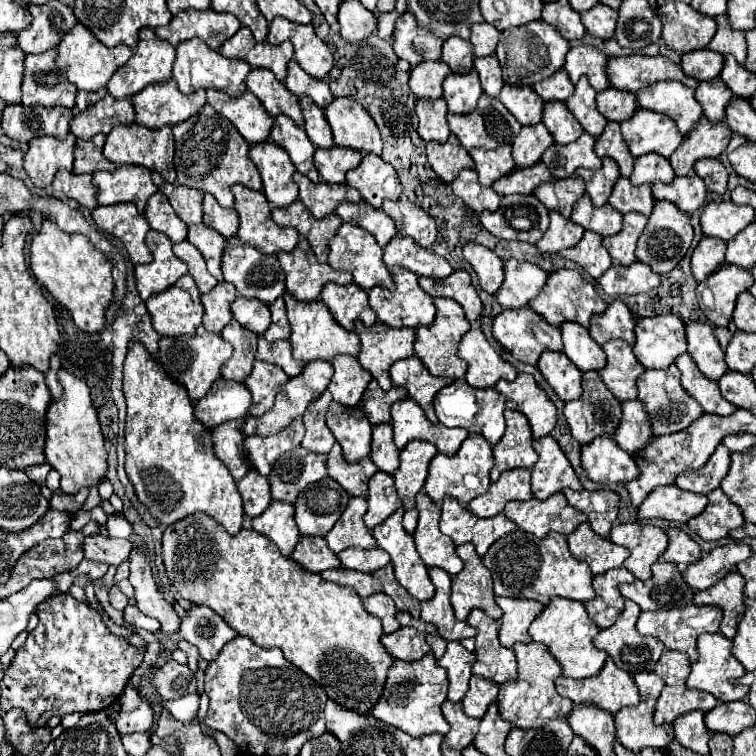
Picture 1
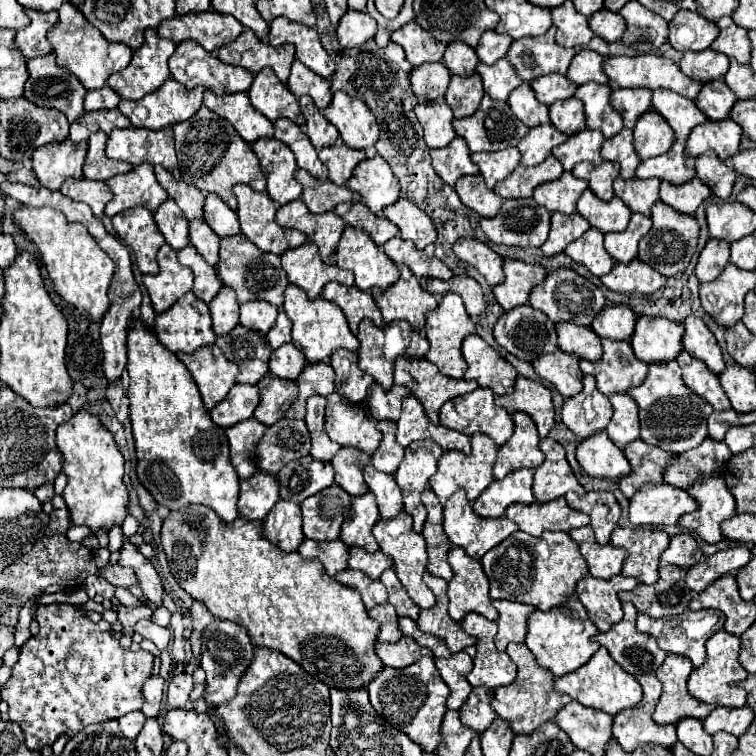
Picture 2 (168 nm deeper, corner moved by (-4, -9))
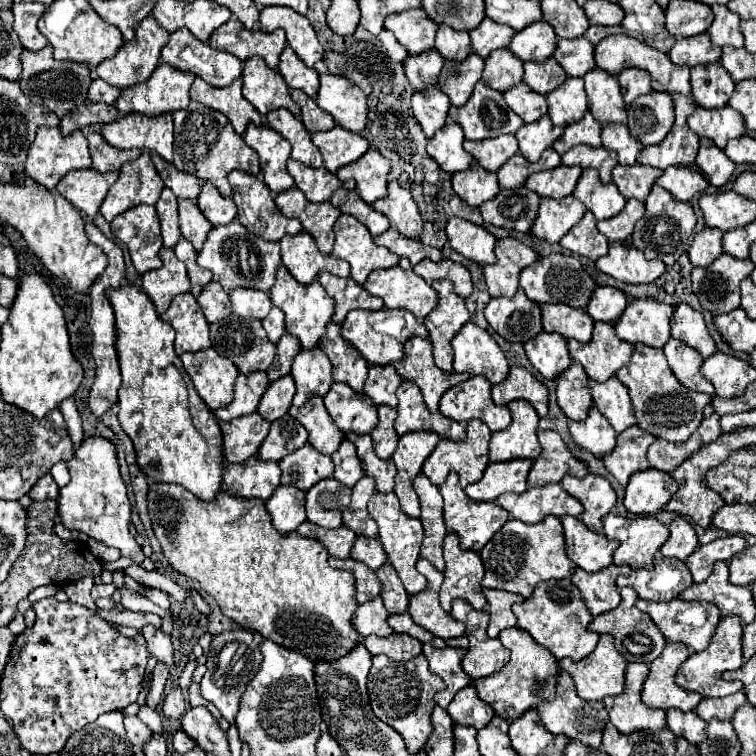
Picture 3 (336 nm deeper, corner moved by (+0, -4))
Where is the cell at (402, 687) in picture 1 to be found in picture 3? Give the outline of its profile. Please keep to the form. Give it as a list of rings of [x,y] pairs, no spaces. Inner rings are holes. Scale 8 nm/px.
[[[376,655],[372,669],[368,673],[370,707],[380,721],[388,723],[402,735],[408,753],[418,753],[426,745],[432,733],[430,715],[432,709],[436,707],[434,695],[444,687],[446,687],[444,681],[428,671],[428,661],[424,655],[418,655],[404,663],[396,663],[384,655]]]

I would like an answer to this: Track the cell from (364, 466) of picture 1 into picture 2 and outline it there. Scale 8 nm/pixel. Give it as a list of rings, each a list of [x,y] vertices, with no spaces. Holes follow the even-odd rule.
[[[340,448],[332,460],[336,472],[336,484],[344,488],[350,496],[364,496],[368,486],[362,478],[364,466],[368,466],[370,456],[356,448]]]

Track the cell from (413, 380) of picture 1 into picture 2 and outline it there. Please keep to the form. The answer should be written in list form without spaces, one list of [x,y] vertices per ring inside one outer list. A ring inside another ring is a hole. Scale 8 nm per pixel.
[[[400,358],[394,366],[394,384],[406,386],[422,402],[426,416],[432,424],[438,424],[438,410],[444,402],[468,394],[478,388],[476,382],[452,380],[438,372],[438,368],[426,358]]]

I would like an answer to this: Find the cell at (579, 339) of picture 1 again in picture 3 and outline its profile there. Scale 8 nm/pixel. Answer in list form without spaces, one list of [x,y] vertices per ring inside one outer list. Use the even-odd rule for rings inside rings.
[[[552,303],[552,305],[538,305],[542,311],[542,327],[548,333],[560,333],[562,337],[572,337],[580,343],[586,343],[592,337],[594,321],[588,317],[584,309],[570,309],[568,305]]]

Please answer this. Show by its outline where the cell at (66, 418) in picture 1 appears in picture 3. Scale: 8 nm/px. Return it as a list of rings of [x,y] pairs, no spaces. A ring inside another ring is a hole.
[[[86,437],[76,449],[74,459],[66,463],[72,475],[70,483],[60,489],[58,515],[66,529],[76,529],[88,537],[122,551],[122,557],[130,557],[134,563],[144,561],[144,553],[130,533],[130,499],[126,485],[120,477],[116,449],[102,437]]]

